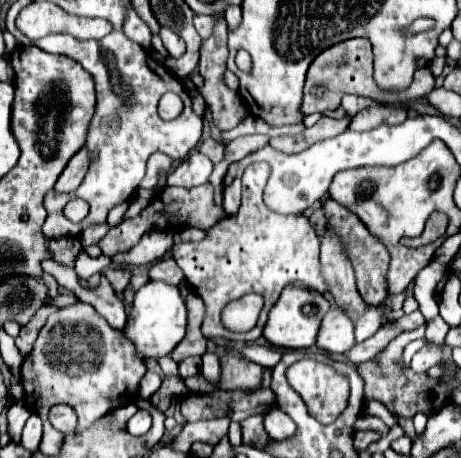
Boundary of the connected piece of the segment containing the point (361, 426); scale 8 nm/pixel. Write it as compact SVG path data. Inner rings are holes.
M364 414L360 416L354 424L354 431L360 430L374 430L378 432L381 437L387 435L389 427L378 417Z

